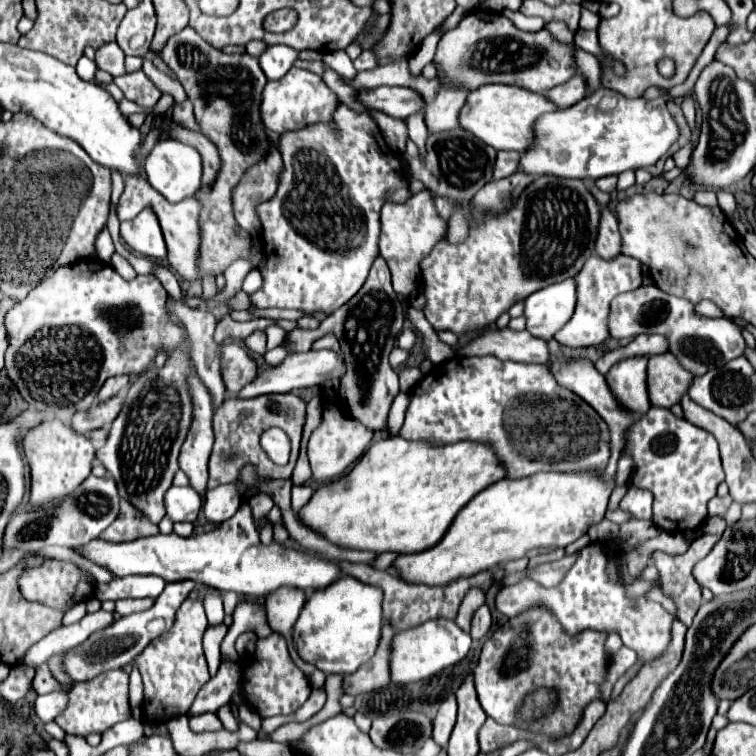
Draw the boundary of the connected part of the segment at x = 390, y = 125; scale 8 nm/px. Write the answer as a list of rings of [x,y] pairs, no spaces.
[[[372,111],[372,115],[374,115],[378,127],[382,129],[386,143],[388,143],[394,151],[404,153],[406,141],[408,141],[406,119],[392,119],[392,117],[388,117],[386,113],[376,113],[376,111]]]

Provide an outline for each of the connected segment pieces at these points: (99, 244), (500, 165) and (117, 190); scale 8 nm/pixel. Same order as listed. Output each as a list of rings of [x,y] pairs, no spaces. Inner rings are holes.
[[[104,229],[104,231],[98,235],[98,239],[96,239],[96,251],[98,251],[98,257],[100,257],[104,263],[110,265],[110,259],[112,259],[112,255],[116,253],[116,249],[114,249],[114,243],[112,243],[112,237],[110,237],[108,229]]]
[[[498,151],[494,179],[504,179],[504,177],[512,175],[518,169],[518,159],[520,159],[518,151]]]
[[[112,171],[112,203],[118,203],[122,189],[124,189],[124,175],[120,175],[118,171]]]

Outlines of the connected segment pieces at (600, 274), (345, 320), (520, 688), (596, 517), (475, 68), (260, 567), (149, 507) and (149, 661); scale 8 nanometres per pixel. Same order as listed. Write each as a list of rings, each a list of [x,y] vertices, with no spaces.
[[[592,255],[582,271],[576,275],[576,289],[578,289],[578,303],[572,319],[554,335],[554,339],[562,345],[568,347],[590,347],[590,345],[600,345],[604,339],[610,337],[608,333],[608,311],[610,311],[610,301],[626,291],[634,291],[636,287],[642,285],[642,263],[638,259],[618,255],[616,259],[602,259],[598,255]]]
[[[378,257],[370,269],[370,275],[364,283],[364,287],[338,311],[328,315],[316,331],[306,329],[292,329],[286,333],[286,339],[282,343],[288,353],[302,353],[308,351],[312,341],[316,339],[316,333],[334,333],[340,341],[344,359],[346,359],[346,375],[340,383],[340,395],[344,403],[348,401],[348,411],[360,419],[368,429],[380,431],[386,429],[386,417],[388,409],[398,395],[398,375],[392,369],[388,355],[394,347],[396,337],[402,331],[404,325],[404,305],[398,299],[396,291],[390,283],[390,271],[382,257]]]
[[[524,611],[524,615],[508,619],[484,643],[474,669],[476,691],[484,713],[496,723],[525,727],[518,710],[527,695],[536,691],[536,687],[556,687],[556,691],[560,691],[560,711],[552,711],[552,715],[530,722],[529,729],[546,737],[570,734],[592,699],[604,701],[600,687],[610,667],[610,659],[604,651],[606,637],[604,631],[582,631],[576,637],[564,635],[560,623],[556,623],[548,611]]]
[[[536,473],[532,477],[524,477],[524,479],[518,479],[518,481],[500,481],[500,483],[494,483],[492,487],[488,487],[488,491],[480,491],[480,495],[476,495],[476,499],[470,499],[468,501],[468,507],[464,507],[464,511],[460,511],[460,515],[456,517],[456,523],[452,523],[452,527],[446,531],[444,539],[436,545],[436,547],[430,547],[428,551],[420,553],[420,555],[398,555],[390,567],[396,567],[396,571],[400,571],[400,577],[406,579],[406,583],[420,583],[420,585],[428,585],[428,587],[446,587],[450,581],[456,581],[460,577],[472,577],[480,571],[486,571],[486,569],[492,569],[500,563],[508,563],[512,559],[520,559],[520,557],[528,557],[528,553],[536,553],[540,549],[556,549],[556,547],[566,547],[570,545],[572,541],[580,539],[590,525],[594,523],[600,523],[604,519],[604,513],[606,513],[606,505],[608,505],[608,497],[614,489],[614,483],[606,483],[604,477],[596,475],[596,473],[570,473],[570,475],[564,475],[564,473]]]
[[[488,9],[468,11],[458,27],[444,33],[432,63],[444,83],[468,87],[468,91],[474,91],[488,83],[502,83],[524,87],[536,93],[546,93],[548,87],[552,89],[560,83],[566,83],[576,73],[572,45],[558,43],[544,29],[536,33],[520,31],[506,15]]]
[[[242,503],[234,517],[230,517],[210,533],[190,537],[180,537],[176,533],[158,533],[154,537],[142,537],[128,543],[108,543],[104,539],[94,539],[86,545],[76,547],[74,551],[80,557],[108,569],[114,577],[158,575],[168,583],[192,579],[220,591],[236,591],[238,595],[250,597],[266,597],[282,585],[316,591],[328,587],[340,577],[340,569],[334,561],[322,559],[312,551],[280,545],[276,541],[270,545],[262,545],[258,531],[250,521],[248,503]]]
[[[176,351],[176,355],[168,357],[162,369],[152,369],[150,373],[154,377],[146,377],[146,373],[142,373],[130,385],[124,405],[120,409],[120,415],[114,419],[110,427],[106,445],[96,451],[96,457],[116,479],[120,497],[128,499],[136,509],[140,509],[146,517],[150,517],[152,523],[160,523],[160,519],[166,515],[164,495],[172,487],[172,479],[178,471],[178,451],[192,423],[194,409],[192,409],[192,397],[188,395],[188,377],[194,373],[194,367],[192,367],[190,355],[184,355],[184,351]]]
[[[202,597],[198,601],[186,599],[176,613],[176,623],[172,631],[154,639],[138,657],[136,665],[140,667],[144,681],[144,703],[142,713],[146,723],[166,723],[176,715],[186,715],[200,687],[210,679],[208,665],[202,651],[202,638],[208,627]]]

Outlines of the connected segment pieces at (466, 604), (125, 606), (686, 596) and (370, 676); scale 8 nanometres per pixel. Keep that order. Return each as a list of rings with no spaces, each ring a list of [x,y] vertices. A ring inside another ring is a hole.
[[[470,589],[468,591],[468,595],[464,597],[464,601],[462,601],[462,605],[460,605],[460,613],[458,613],[458,617],[456,617],[456,625],[460,627],[460,629],[464,629],[464,631],[468,631],[470,633],[470,621],[472,621],[472,617],[474,617],[474,611],[480,607],[480,605],[484,605],[484,595],[482,595],[482,591],[480,589]]]
[[[144,597],[144,599],[122,599],[116,603],[116,609],[120,615],[132,615],[132,613],[140,613],[153,606],[156,599],[152,597]]]
[[[700,535],[698,539],[692,541],[690,549],[684,555],[666,555],[666,553],[658,553],[656,555],[656,567],[660,573],[660,587],[662,593],[674,601],[676,605],[676,619],[682,621],[686,627],[692,623],[698,607],[702,605],[702,595],[700,595],[700,585],[696,583],[694,575],[692,575],[692,567],[708,555],[708,551],[714,547],[714,543],[718,541],[716,535]]]
[[[384,623],[382,639],[380,639],[376,655],[368,663],[364,663],[364,667],[354,671],[352,675],[344,675],[344,679],[342,679],[344,693],[356,697],[360,693],[370,693],[370,691],[376,691],[390,683],[388,659],[390,659],[392,637],[394,637],[394,629],[390,627],[390,623]]]

